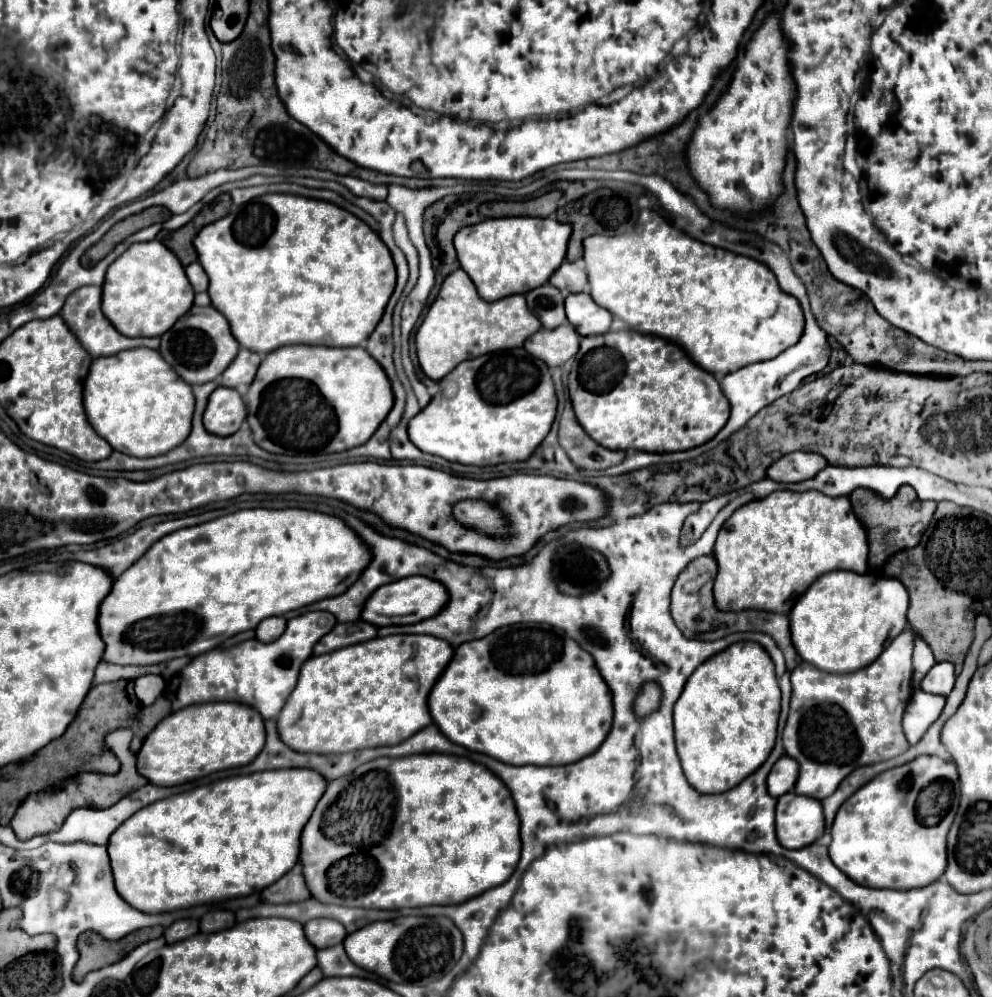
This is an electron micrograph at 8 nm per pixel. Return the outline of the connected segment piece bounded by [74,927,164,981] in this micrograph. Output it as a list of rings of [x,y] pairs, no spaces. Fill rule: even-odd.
[[[146,927],[146,929],[138,929],[128,933],[126,937],[118,939],[118,941],[108,941],[104,937],[100,937],[94,931],[86,931],[78,937],[78,951],[80,951],[80,959],[74,967],[74,979],[82,981],[86,973],[106,967],[110,963],[114,963],[116,959],[122,959],[124,955],[128,955],[136,945],[148,941],[148,939],[156,939],[164,933],[164,927]]]

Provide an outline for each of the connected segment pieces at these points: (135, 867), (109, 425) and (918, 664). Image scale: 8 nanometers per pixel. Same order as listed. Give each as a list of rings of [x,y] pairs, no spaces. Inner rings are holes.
[[[258,771],[218,779],[142,807],[108,841],[116,891],[134,909],[146,913],[174,911],[262,891],[298,863],[300,831],[326,785],[328,781],[316,771]]]
[[[128,349],[98,357],[84,381],[84,411],[94,431],[116,451],[132,457],[156,457],[178,447],[190,433],[194,395],[154,349]]]
[[[914,633],[914,687],[918,689],[918,681],[924,677],[924,673],[928,671],[928,667],[932,667],[936,661],[934,661],[934,655],[932,655],[932,649],[928,647],[928,643],[924,643],[922,639],[918,639],[920,635]]]

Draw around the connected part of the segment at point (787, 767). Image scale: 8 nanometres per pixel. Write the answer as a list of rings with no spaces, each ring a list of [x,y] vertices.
[[[782,755],[774,763],[774,767],[768,775],[768,793],[772,797],[778,797],[778,795],[792,791],[796,777],[798,777],[798,763],[794,759],[790,759],[788,755]]]

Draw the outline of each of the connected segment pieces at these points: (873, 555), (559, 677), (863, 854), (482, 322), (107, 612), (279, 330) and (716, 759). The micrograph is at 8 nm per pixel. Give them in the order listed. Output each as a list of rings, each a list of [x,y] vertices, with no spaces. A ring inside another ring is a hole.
[[[908,485],[900,487],[898,493],[892,499],[880,499],[880,495],[876,495],[874,491],[868,491],[868,489],[856,489],[850,495],[850,501],[854,505],[858,519],[864,523],[864,527],[868,531],[870,571],[880,571],[884,561],[890,555],[894,555],[896,551],[916,547],[924,529],[932,521],[932,515],[934,515],[934,509],[936,509],[934,501],[920,501],[916,491]]]
[[[528,623],[500,627],[482,639],[462,643],[456,649],[450,665],[444,669],[444,673],[440,675],[440,679],[432,687],[430,697],[428,697],[428,707],[430,707],[430,715],[432,715],[434,723],[438,725],[438,729],[452,743],[464,745],[466,749],[472,749],[472,751],[492,755],[494,759],[500,759],[502,763],[508,763],[508,765],[570,765],[570,763],[576,763],[582,757],[592,755],[604,743],[604,739],[608,737],[608,733],[612,729],[612,691],[608,691],[608,685],[604,683],[604,677],[600,675],[592,655],[582,651],[580,645],[572,637],[568,637],[564,631],[552,629],[552,627],[528,625]]]
[[[920,755],[912,759],[906,765],[888,769],[880,775],[876,775],[872,781],[868,781],[864,787],[860,787],[852,797],[848,797],[832,825],[832,843],[830,843],[830,859],[840,871],[844,871],[852,881],[860,885],[870,885],[870,887],[888,887],[888,889],[914,889],[914,887],[924,887],[928,883],[934,883],[940,879],[940,875],[946,869],[946,833],[952,825],[954,819],[954,805],[958,803],[958,773],[954,761],[946,761],[936,755]],[[942,775],[956,775],[950,777],[952,781],[952,805],[950,811],[944,813],[944,821],[938,821],[934,827],[924,827],[916,819],[916,797],[922,787],[926,787],[932,779],[942,777]]]
[[[456,269],[444,279],[438,297],[428,307],[428,313],[416,331],[414,341],[422,371],[432,381],[440,381],[460,361],[484,353],[522,347],[522,343],[540,327],[542,323],[536,319],[536,315],[528,311],[524,295],[510,295],[498,301],[484,301],[478,297],[470,277],[462,269]]]
[[[262,507],[242,509],[242,511],[218,517],[214,521],[208,521],[196,527],[174,531],[172,535],[156,541],[146,551],[146,555],[142,555],[128,571],[124,571],[124,575],[120,575],[120,579],[114,581],[114,587],[108,593],[108,597],[102,601],[98,625],[100,625],[100,635],[106,643],[104,659],[110,663],[120,663],[120,665],[150,665],[150,663],[162,663],[162,661],[170,661],[176,657],[184,657],[184,655],[196,657],[200,653],[216,649],[226,639],[234,637],[236,633],[256,629],[258,623],[266,617],[284,615],[288,611],[312,605],[320,599],[328,599],[328,595],[344,593],[348,587],[352,587],[352,583],[356,583],[356,579],[360,577],[360,571],[368,567],[368,549],[364,547],[364,543],[360,543],[360,539],[356,539],[354,533],[356,531],[350,531],[350,527],[336,515],[326,515],[326,513],[308,511],[308,509],[262,509]]]
[[[282,193],[264,195],[258,201],[262,205],[260,217],[250,213],[246,207],[240,207],[240,209],[234,209],[232,213],[228,213],[224,219],[218,219],[216,223],[210,223],[208,227],[204,227],[204,231],[200,231],[200,235],[196,235],[196,239],[194,239],[194,247],[198,251],[198,261],[210,279],[208,295],[212,299],[212,305],[228,319],[236,341],[242,347],[248,347],[250,351],[256,351],[256,353],[268,353],[268,351],[274,351],[276,347],[284,347],[284,345],[332,345],[334,343],[334,347],[350,347],[350,345],[364,343],[370,337],[370,333],[374,331],[374,327],[378,325],[378,321],[384,313],[384,307],[386,307],[386,303],[394,291],[394,285],[396,285],[396,269],[394,269],[388,247],[380,241],[380,237],[364,221],[360,221],[358,217],[354,217],[352,213],[348,213],[346,209],[342,209],[334,203],[308,199],[308,197],[296,197],[296,195],[282,195]]]
[[[740,641],[706,659],[688,677],[674,705],[676,749],[688,783],[700,793],[724,793],[736,787],[770,755],[778,715],[780,687],[764,647]]]

